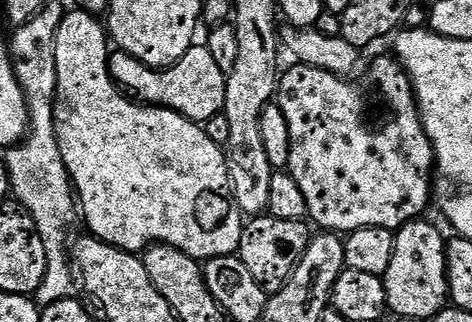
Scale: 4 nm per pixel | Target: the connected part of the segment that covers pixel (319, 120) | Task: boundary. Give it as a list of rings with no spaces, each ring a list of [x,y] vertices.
[[[391,54],[388,55],[373,61],[372,68],[365,73],[361,83],[351,83],[353,81],[351,78],[303,65],[292,65],[296,67],[290,68],[285,75],[283,72],[279,76],[278,102],[286,117],[286,125],[290,125],[290,141],[292,142],[286,169],[294,177],[294,181],[298,181],[298,189],[302,189],[302,197],[306,197],[308,219],[325,232],[347,233],[363,227],[384,227],[387,231],[395,232],[406,224],[419,220],[423,216],[420,214],[428,207],[428,198],[432,195],[432,167],[434,171],[436,151],[432,147],[431,139],[424,132],[423,125],[420,124],[420,110],[416,107],[416,94],[412,91],[412,82],[408,73],[399,59]]]

